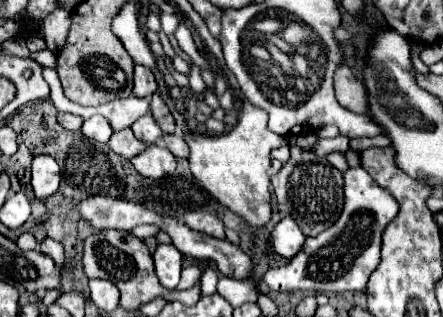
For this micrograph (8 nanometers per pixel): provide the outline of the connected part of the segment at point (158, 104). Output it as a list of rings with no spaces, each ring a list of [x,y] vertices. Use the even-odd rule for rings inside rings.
[[[158,92],[152,96],[150,110],[152,110],[152,116],[156,118],[156,122],[160,124],[162,132],[164,132],[164,134],[172,134],[172,132],[174,132],[174,118],[172,118],[172,114],[170,114],[168,106],[164,104],[164,100],[160,98],[160,94],[158,94]]]

